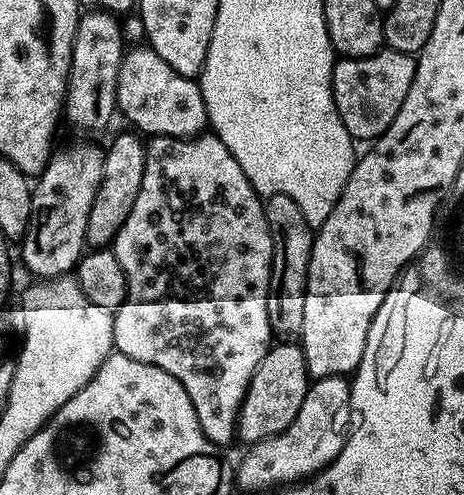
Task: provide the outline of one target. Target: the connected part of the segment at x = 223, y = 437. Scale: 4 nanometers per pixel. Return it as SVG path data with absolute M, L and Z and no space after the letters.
M207 131L194 137L152 136L146 142L146 147L143 156L141 191L137 191L133 211L129 211L129 219L125 219L121 231L113 242L117 263L121 263L121 271L125 271L127 280L125 299L121 307L113 313L113 335L115 336L113 345L118 352L124 353L129 359L137 359L137 363L149 363L153 367L161 367L161 371L169 371L169 375L173 375L173 379L177 379L181 387L185 387L185 395L189 395L193 403L193 411L197 411L197 419L205 436L213 444L227 447L231 440L233 442L236 440L239 405L243 402L243 396L247 394L253 371L273 344L267 310L273 239L265 219L264 202L249 183L245 171L241 171L237 159L233 159L229 147L225 147L225 143L221 143L221 139L215 136L214 132Z

